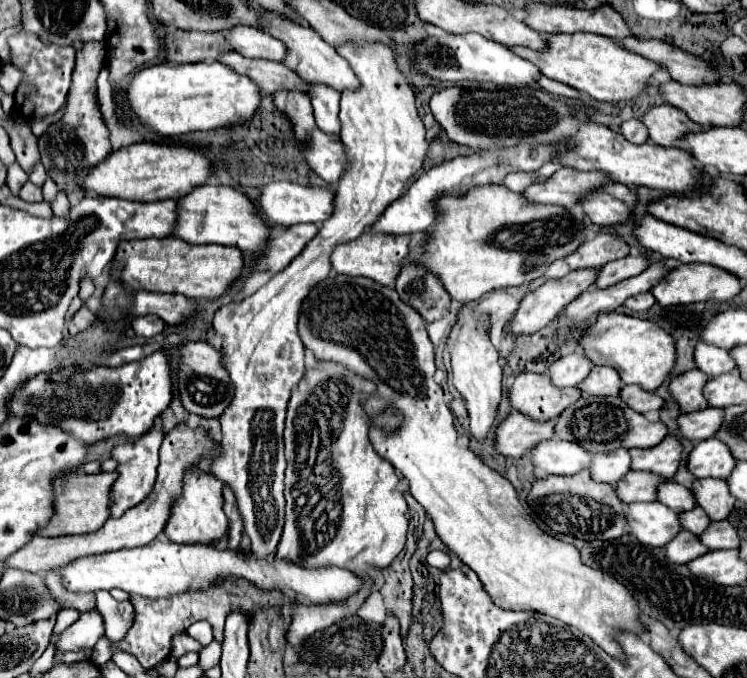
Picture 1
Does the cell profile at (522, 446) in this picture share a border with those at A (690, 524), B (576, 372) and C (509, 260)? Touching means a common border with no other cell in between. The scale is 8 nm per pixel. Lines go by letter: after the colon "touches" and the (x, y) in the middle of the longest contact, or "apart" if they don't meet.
A: apart
B: apart
C: apart

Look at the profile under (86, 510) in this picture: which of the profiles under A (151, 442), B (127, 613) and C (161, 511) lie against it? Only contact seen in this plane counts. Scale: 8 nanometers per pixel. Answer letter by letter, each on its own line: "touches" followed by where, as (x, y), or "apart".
A: touches (110, 493)
B: apart
C: touches (72, 534)

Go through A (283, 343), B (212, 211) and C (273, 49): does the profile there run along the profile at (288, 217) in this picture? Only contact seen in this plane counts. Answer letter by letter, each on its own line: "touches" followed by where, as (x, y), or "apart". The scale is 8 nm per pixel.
A: touches (332, 209)
B: touches (260, 214)
C: apart

